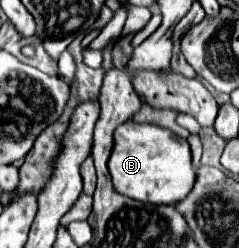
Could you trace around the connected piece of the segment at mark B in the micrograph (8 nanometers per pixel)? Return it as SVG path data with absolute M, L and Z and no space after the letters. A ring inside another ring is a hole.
M127 122L115 130L115 146L109 158L113 188L137 202L167 204L181 202L197 180L197 170L191 162L191 148L185 138L175 136L167 128L151 124Z

